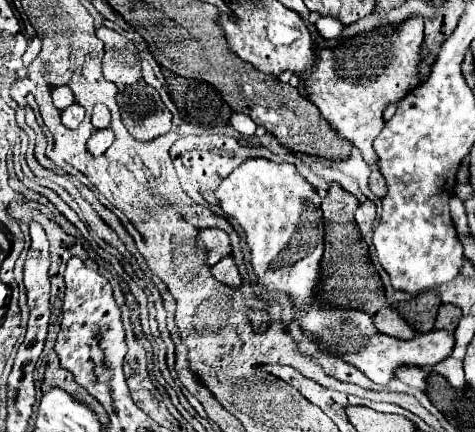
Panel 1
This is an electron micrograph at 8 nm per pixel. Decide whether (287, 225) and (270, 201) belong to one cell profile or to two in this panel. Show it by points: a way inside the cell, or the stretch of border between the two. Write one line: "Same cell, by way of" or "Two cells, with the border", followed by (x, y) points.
Same cell, by way of (278, 213)

